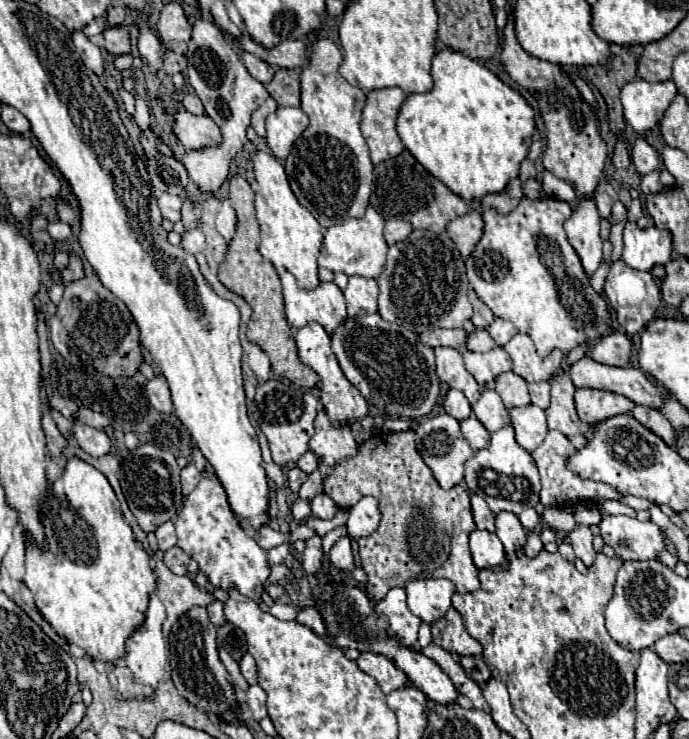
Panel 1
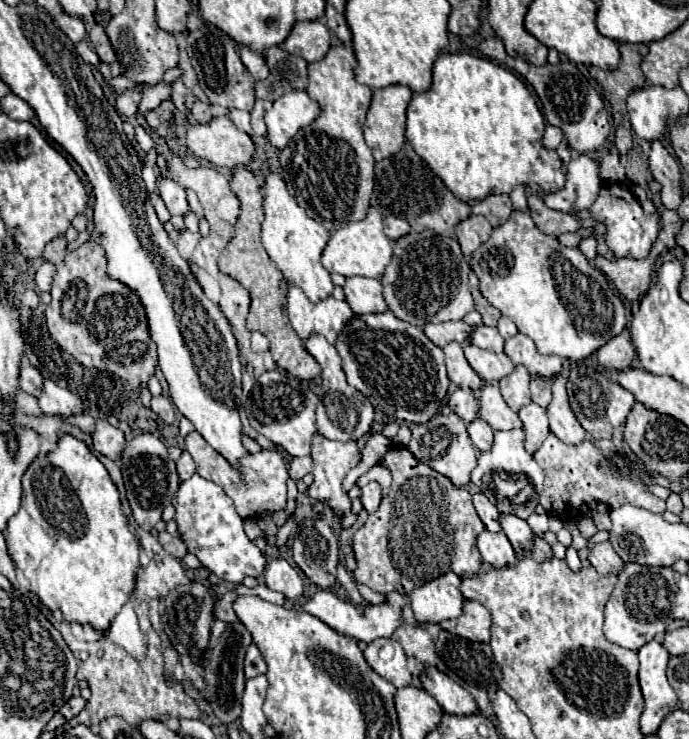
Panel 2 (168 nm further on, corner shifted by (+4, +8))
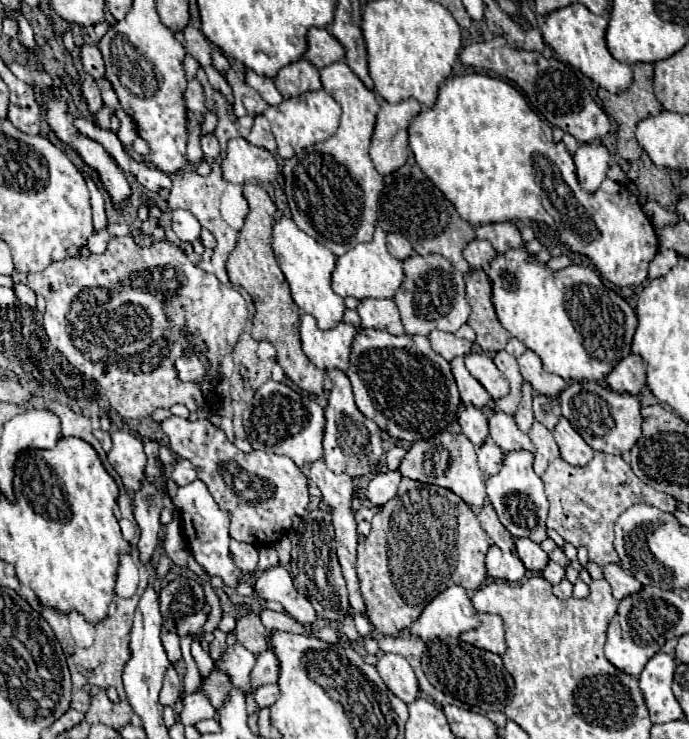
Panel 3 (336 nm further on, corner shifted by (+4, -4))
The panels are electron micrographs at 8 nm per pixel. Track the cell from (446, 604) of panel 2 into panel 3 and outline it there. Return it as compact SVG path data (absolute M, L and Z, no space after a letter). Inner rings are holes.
M450 586L438 594L412 624L410 632L422 640L458 638L462 632L478 628L478 614L462 586Z

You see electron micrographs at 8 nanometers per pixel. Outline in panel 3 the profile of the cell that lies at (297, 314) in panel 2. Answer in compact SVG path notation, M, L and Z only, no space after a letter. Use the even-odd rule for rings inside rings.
M308 314L300 318L302 350L320 370L340 370L346 372L350 364L350 348L356 336L352 324L340 322L332 330L320 330L316 320Z

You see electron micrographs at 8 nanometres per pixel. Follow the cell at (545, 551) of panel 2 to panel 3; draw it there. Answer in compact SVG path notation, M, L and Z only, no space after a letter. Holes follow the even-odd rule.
M548 562L548 566L544 568L544 572L542 572L542 576L550 582L550 584L558 584L564 576L566 576L566 570L562 568L562 566L558 566L558 564L554 564L554 562Z

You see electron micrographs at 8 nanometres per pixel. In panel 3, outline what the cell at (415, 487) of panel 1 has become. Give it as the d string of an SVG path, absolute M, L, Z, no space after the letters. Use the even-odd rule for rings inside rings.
M402 478L398 494L372 518L372 532L368 538L360 540L358 546L358 578L368 606L368 618L374 628L384 636L400 634L402 630L410 630L410 624L418 620L426 604L444 592L444 588L458 584L470 592L478 590L486 578L486 566L482 560L490 546L490 536L482 530L476 514L462 498L446 488Z

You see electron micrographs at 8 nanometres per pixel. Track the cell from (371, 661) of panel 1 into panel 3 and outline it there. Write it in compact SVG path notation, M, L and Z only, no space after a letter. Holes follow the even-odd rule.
M382 654L376 664L378 674L382 676L384 684L404 702L414 702L418 698L418 680L412 666L406 658L398 654Z

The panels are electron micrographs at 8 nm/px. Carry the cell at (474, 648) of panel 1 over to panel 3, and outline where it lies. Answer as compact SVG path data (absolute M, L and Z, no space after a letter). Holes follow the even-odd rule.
M480 614L480 628L464 632L460 640L484 648L494 654L504 654L506 652L506 638L504 638L504 624L498 614Z

